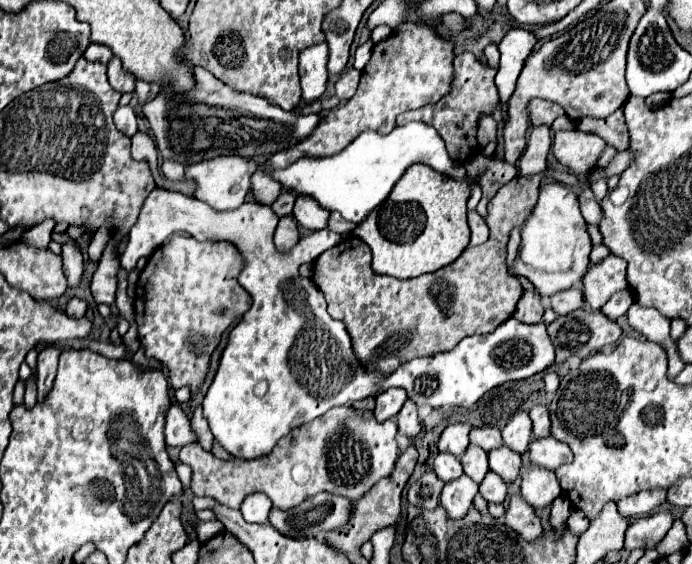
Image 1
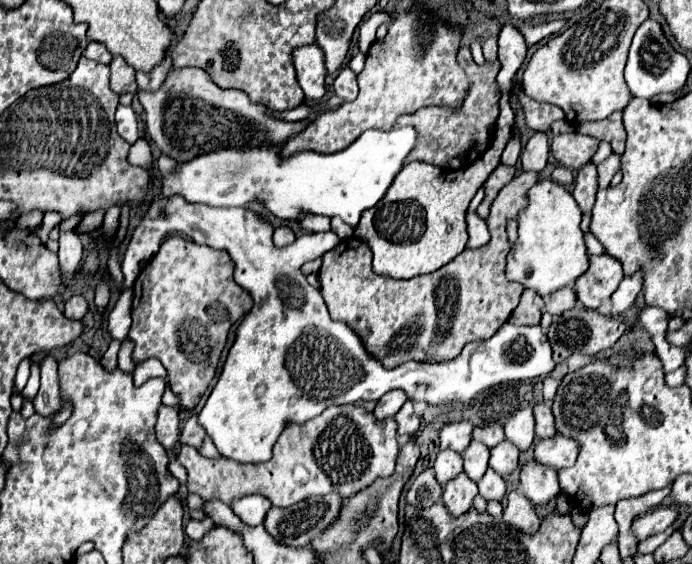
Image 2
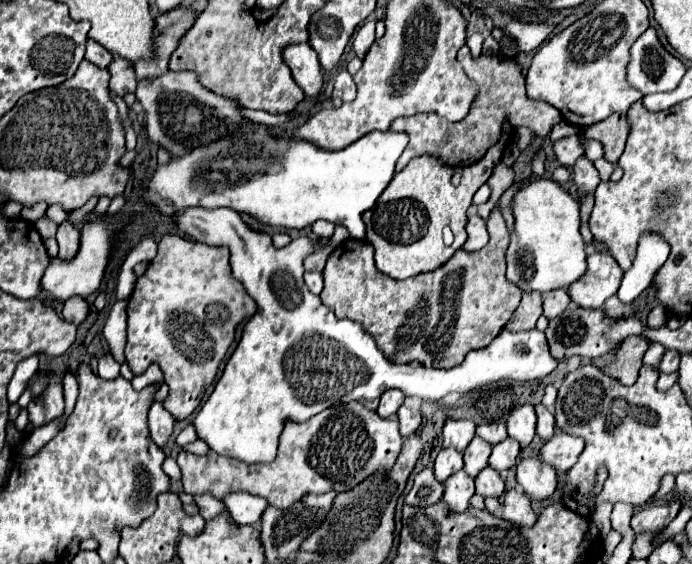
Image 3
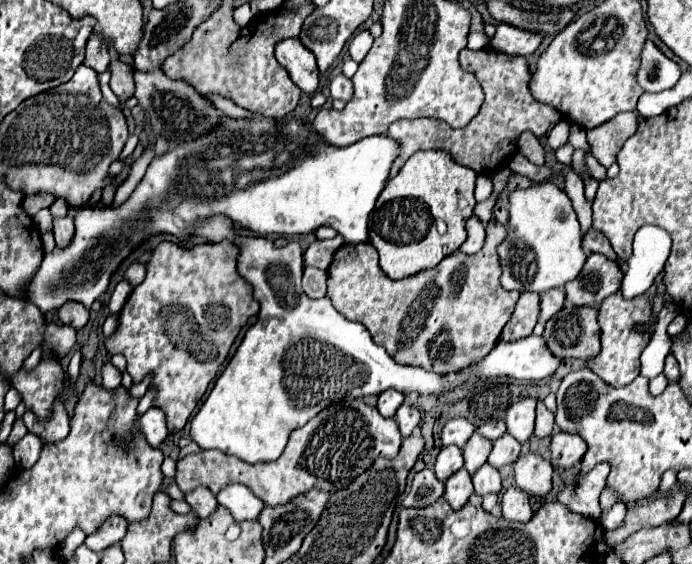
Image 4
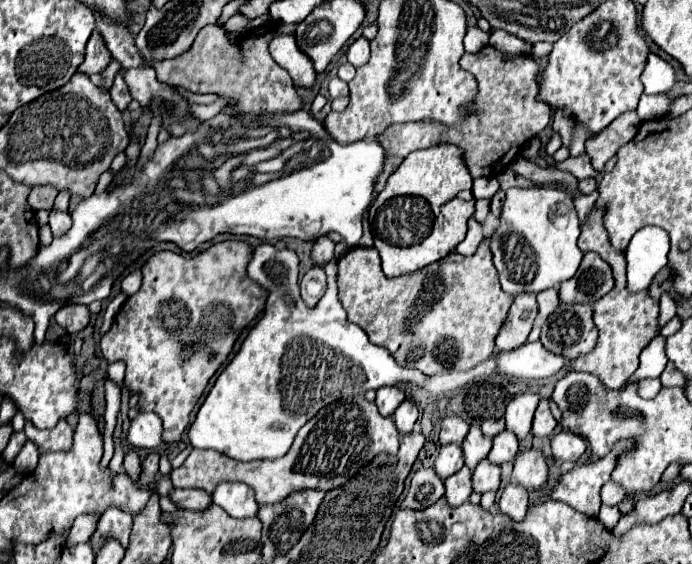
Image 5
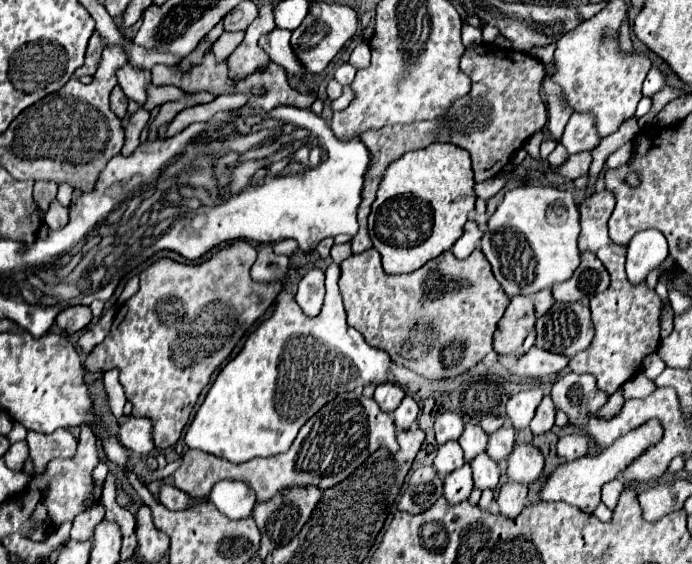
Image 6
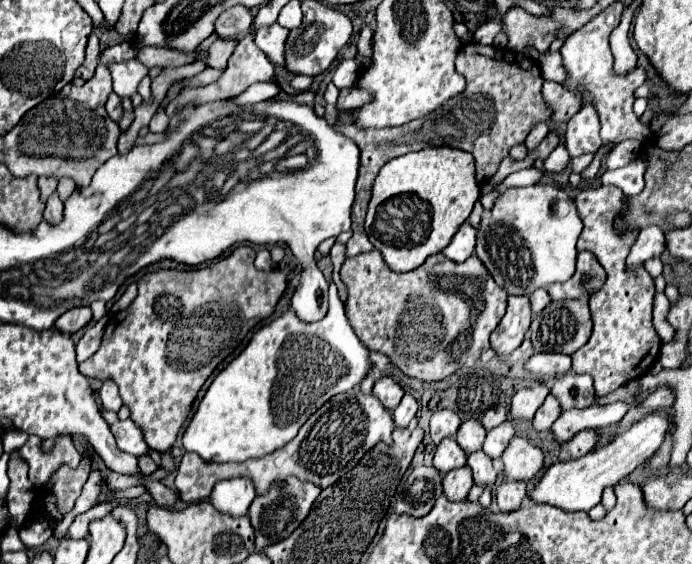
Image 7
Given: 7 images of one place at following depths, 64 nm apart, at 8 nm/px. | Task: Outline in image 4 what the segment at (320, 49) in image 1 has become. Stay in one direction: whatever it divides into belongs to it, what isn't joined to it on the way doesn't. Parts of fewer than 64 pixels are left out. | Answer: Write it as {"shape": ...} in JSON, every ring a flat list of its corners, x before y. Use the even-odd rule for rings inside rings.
{"shape":[[288,38,276,44,276,58,288,70,292,82,296,82,302,92,310,96,316,94,320,86,320,72,316,66,316,58,308,48,304,48,300,40]]}

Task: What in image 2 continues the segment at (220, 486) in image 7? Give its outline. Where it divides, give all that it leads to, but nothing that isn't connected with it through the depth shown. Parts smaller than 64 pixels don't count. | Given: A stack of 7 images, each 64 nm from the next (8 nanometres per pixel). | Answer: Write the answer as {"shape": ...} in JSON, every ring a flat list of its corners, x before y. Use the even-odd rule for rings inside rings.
{"shape":[[252,494,252,496,244,496,240,500,236,500,236,504,232,504,232,510,250,526,258,526,264,524,266,512,270,510,270,500,260,496,260,494]]}

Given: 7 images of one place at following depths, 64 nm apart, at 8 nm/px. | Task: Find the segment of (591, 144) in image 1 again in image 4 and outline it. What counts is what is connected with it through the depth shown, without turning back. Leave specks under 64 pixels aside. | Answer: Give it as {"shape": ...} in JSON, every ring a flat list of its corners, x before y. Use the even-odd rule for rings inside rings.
{"shape":[[566,142,566,144,560,146,554,154,556,154,556,160,558,160,558,162,562,162,564,166,570,166,570,162,572,162,572,154,574,154,574,148,572,148,570,142]]}

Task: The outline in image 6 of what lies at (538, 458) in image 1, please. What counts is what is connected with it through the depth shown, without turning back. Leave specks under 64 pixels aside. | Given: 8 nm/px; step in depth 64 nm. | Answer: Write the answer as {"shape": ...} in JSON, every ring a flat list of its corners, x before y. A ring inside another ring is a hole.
{"shape":[[570,434,558,438,556,454,562,462,572,462,576,458,582,458,586,456,586,452,588,452,588,438,584,434]]}

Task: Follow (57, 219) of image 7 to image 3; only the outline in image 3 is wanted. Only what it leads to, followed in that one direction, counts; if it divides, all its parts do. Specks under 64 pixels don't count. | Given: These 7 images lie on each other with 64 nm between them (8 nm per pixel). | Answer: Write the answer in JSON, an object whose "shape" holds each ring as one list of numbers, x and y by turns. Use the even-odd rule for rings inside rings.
{"shape":[[62,222,58,226,58,234,56,234,56,240,58,240,58,246,60,246,60,252,58,252,58,258,68,262,76,256,78,248,80,248,80,232,78,228,70,226,68,222]]}

